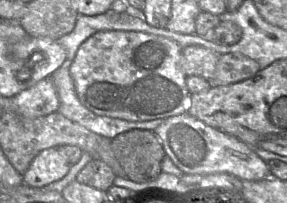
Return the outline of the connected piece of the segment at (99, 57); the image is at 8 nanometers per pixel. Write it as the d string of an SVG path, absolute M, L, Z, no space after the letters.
M100 31L86 39L70 63L81 103L93 113L126 121L167 119L188 111L190 92L180 67L182 47L174 40L145 32Z

